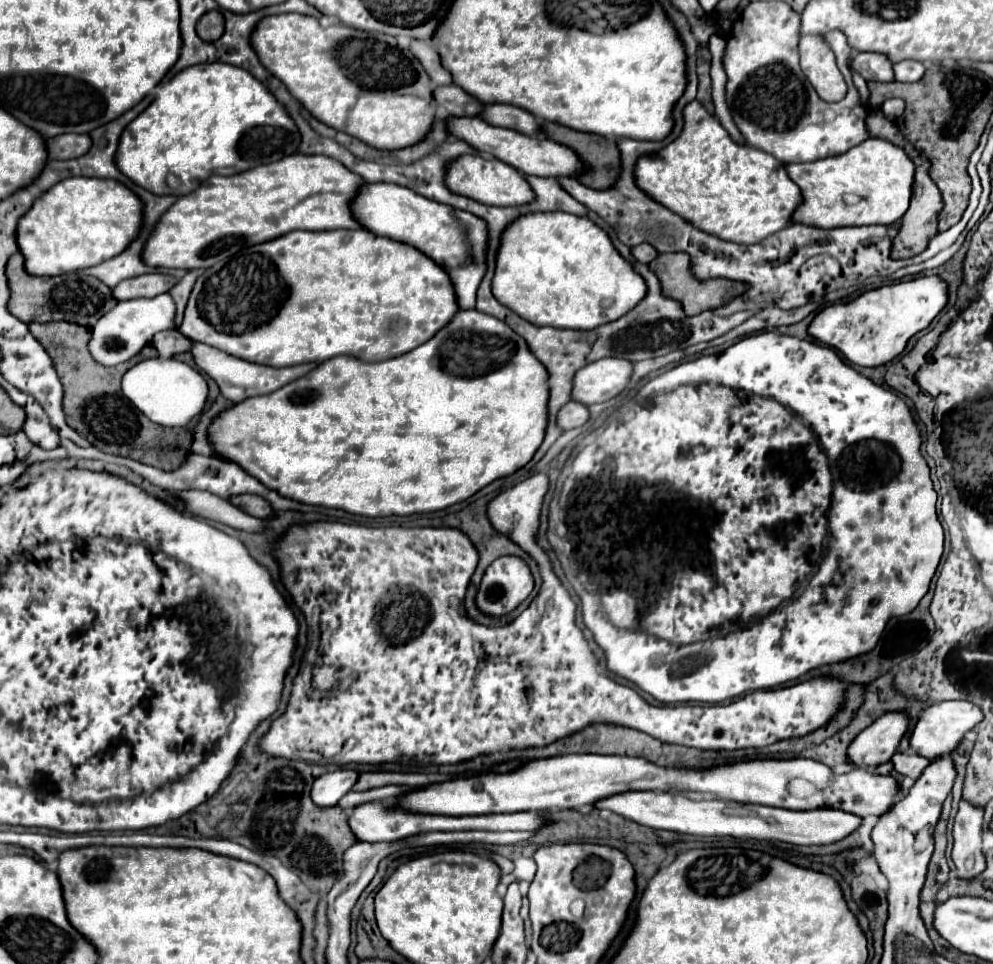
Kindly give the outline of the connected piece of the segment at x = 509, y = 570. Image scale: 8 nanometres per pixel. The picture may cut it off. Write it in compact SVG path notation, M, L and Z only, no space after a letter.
M518 556L494 560L480 584L476 602L488 614L512 612L534 590L534 576L528 564Z

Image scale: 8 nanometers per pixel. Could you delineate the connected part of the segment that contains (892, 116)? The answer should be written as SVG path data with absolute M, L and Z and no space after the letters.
M892 98L892 100L886 100L882 104L882 114L888 118L888 120L896 120L902 116L902 110L904 110L904 102L900 98Z

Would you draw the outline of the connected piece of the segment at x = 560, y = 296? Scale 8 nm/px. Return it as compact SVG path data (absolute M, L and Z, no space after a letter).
M554 212L530 214L528 218L518 218L514 226L508 226L498 252L492 290L504 306L510 306L510 310L514 310L518 316L526 318L532 324L594 330L602 324L626 316L646 296L648 286L644 278L632 268L632 264L620 256L620 252L612 246L610 236L600 226L582 216Z

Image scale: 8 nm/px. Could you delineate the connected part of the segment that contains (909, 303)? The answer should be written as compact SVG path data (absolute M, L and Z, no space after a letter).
M920 276L868 290L848 304L826 306L810 322L808 334L820 344L838 350L856 366L876 368L902 354L908 340L928 328L946 304L948 282L942 276Z

